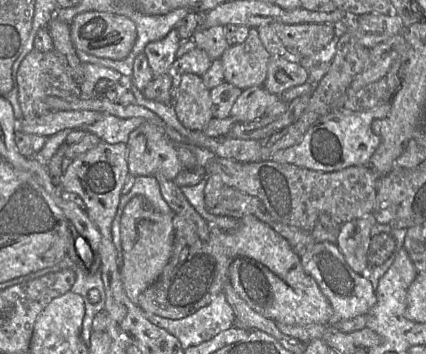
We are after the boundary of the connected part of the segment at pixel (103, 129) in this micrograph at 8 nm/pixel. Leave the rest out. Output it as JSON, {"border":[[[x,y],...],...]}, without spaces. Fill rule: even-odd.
{"border":[[[102,113],[99,120],[80,129],[97,135],[109,144],[127,143],[130,133],[144,122],[146,120],[142,117],[120,118],[109,113]]]}

